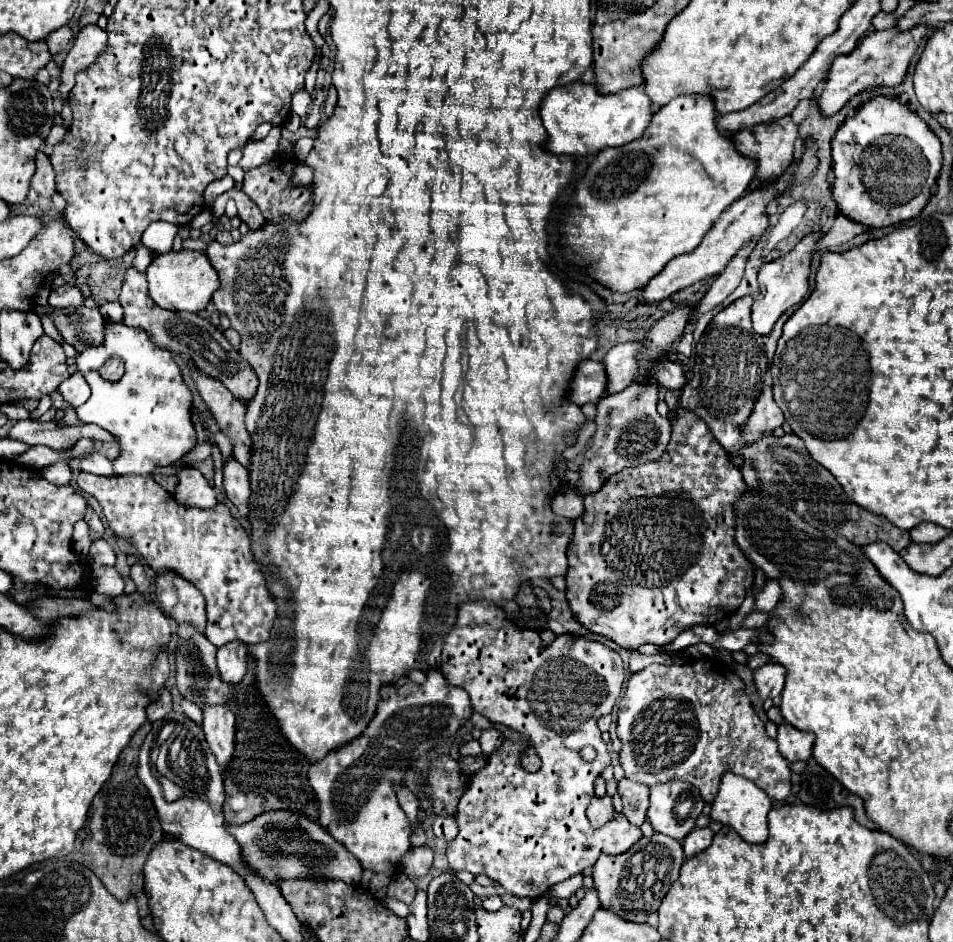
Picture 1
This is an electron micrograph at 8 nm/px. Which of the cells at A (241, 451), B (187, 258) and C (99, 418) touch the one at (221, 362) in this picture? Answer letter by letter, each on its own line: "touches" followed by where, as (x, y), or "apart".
A: touches (220, 382)
B: touches (160, 305)
C: touches (150, 337)

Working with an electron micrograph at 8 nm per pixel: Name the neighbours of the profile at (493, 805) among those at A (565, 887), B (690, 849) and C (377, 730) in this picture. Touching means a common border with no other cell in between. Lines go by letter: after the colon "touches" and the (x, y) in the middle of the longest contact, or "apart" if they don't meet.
A: touches (561, 881)
B: apart
C: touches (458, 687)

